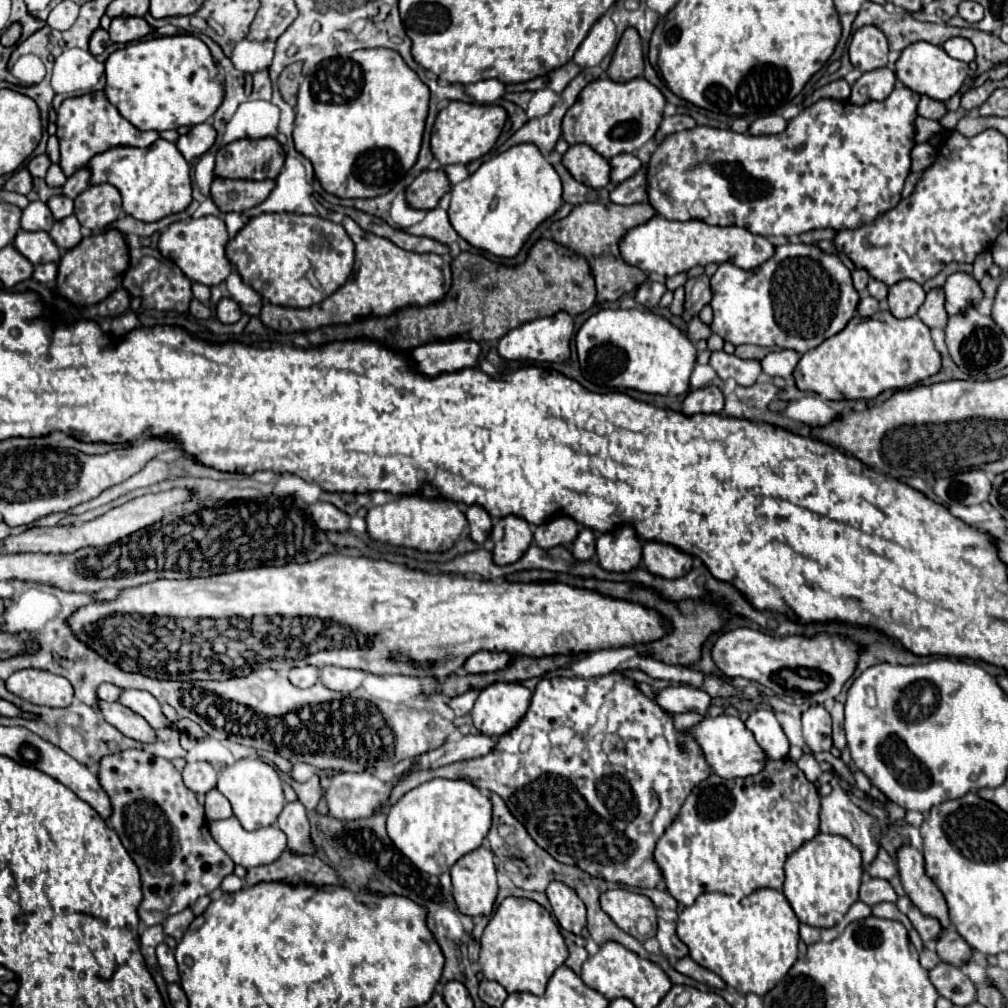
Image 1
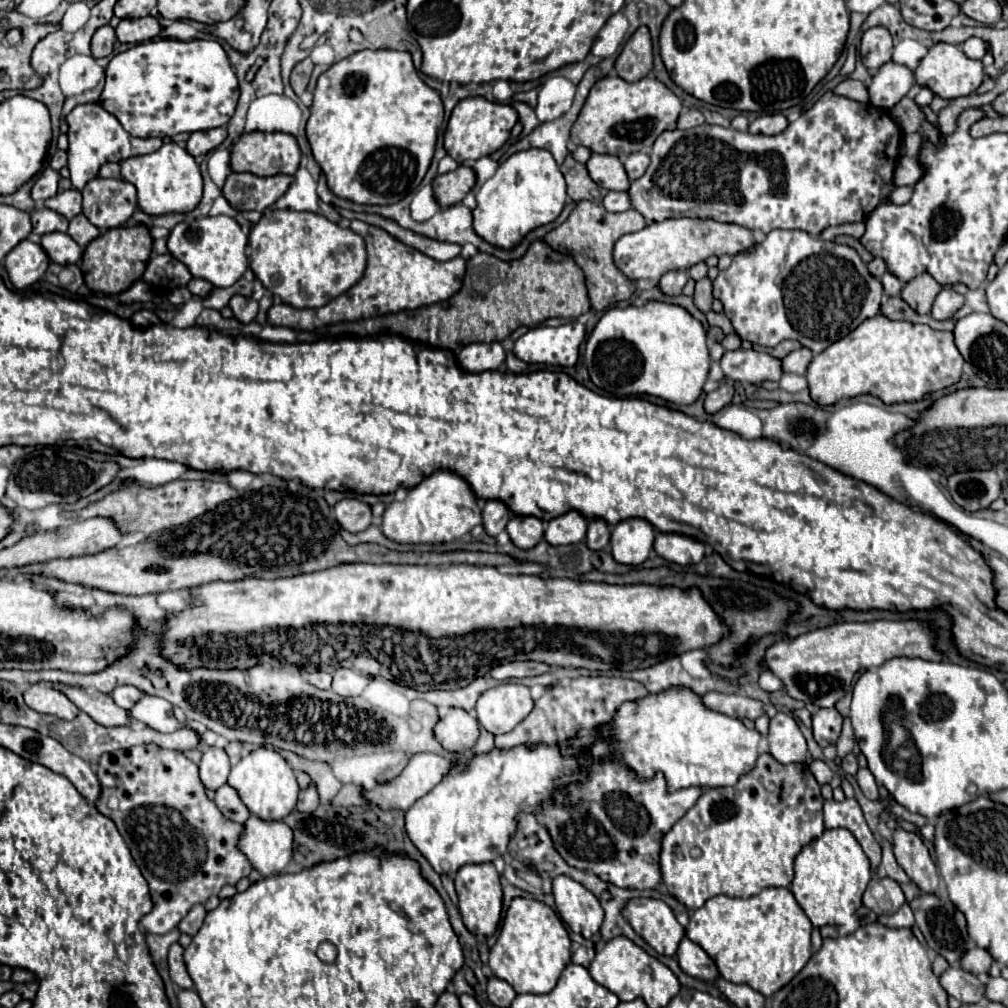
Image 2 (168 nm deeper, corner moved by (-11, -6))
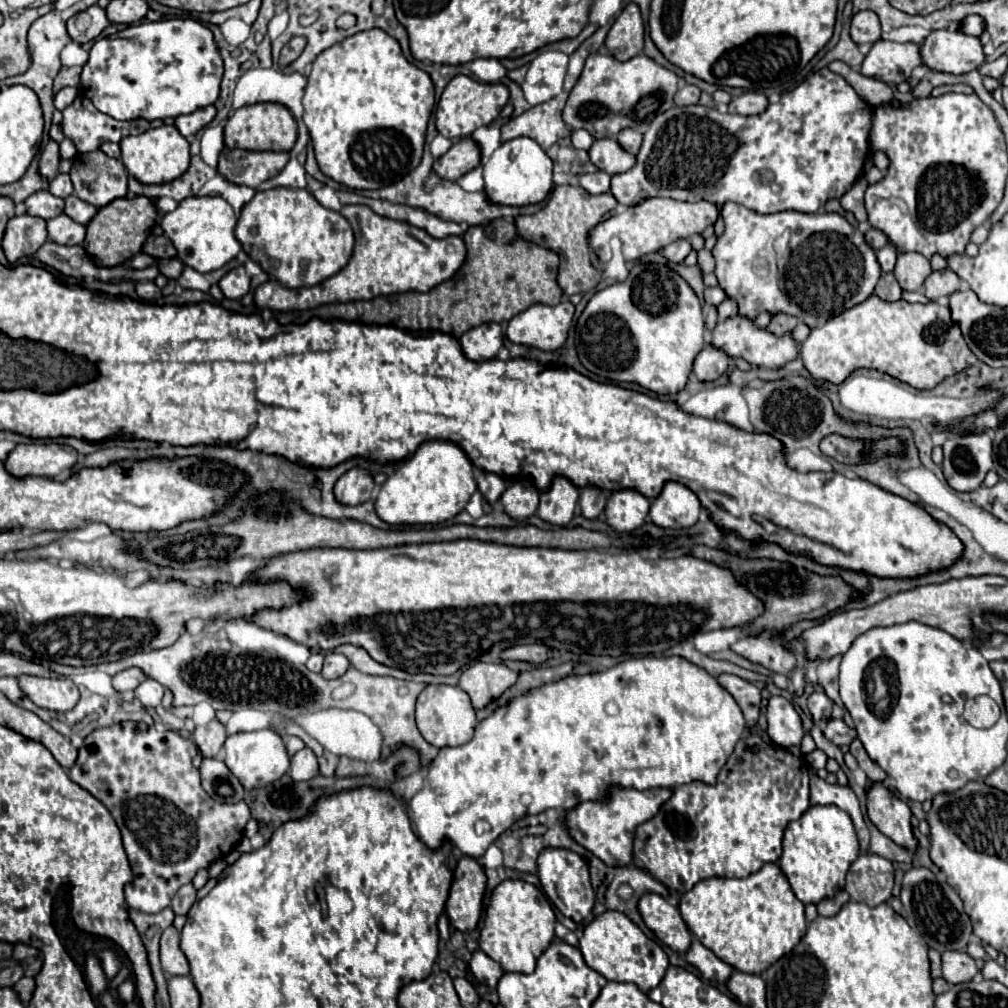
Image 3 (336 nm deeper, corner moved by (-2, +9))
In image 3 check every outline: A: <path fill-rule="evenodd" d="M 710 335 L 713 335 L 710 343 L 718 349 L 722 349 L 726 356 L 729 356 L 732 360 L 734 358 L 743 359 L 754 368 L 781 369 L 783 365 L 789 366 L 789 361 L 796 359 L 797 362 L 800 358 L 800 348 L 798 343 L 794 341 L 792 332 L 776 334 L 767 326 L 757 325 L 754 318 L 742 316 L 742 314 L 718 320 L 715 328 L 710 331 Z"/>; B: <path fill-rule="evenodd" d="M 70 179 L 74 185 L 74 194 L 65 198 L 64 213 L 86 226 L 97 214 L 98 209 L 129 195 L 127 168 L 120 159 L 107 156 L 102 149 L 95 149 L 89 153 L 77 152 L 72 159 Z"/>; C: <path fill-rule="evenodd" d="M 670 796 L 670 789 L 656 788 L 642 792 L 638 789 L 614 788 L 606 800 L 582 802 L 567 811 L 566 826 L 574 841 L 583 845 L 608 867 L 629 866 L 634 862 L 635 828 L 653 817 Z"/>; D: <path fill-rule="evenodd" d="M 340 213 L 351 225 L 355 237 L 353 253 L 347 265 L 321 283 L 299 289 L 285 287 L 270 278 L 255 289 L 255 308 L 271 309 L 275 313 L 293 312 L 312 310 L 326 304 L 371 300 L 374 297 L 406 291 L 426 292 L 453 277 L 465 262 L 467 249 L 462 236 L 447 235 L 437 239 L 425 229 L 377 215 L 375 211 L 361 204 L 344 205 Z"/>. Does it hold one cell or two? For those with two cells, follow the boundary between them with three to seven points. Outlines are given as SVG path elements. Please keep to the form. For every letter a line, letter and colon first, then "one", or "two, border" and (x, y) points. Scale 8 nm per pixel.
A: one
B: two, border (73, 194), (86, 200), (97, 209)
C: one
D: one

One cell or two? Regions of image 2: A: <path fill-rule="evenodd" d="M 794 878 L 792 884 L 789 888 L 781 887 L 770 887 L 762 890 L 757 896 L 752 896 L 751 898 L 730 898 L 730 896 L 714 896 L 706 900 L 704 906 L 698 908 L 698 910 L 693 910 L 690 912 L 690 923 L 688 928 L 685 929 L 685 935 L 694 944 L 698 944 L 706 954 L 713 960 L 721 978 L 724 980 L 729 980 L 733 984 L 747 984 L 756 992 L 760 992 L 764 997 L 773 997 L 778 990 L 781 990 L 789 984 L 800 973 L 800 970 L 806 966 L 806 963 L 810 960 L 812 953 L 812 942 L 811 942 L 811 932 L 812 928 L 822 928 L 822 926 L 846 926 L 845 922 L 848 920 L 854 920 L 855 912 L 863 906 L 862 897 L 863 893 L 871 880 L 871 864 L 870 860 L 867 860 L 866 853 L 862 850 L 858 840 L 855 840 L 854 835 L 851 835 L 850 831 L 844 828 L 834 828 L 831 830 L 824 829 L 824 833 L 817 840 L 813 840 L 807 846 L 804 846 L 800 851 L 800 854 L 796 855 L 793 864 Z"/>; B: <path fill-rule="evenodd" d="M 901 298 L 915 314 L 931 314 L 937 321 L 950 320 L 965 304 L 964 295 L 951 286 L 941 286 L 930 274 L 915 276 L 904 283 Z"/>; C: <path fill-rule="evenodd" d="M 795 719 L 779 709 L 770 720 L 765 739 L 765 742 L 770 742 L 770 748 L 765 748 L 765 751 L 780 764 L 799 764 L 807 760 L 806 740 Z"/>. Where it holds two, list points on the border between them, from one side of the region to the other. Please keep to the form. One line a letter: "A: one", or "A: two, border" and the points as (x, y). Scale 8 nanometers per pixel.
A: two, border (789, 888), (795, 901), (813, 927)
B: two, border (943, 286), (933, 300), (930, 309), (931, 313)
C: one

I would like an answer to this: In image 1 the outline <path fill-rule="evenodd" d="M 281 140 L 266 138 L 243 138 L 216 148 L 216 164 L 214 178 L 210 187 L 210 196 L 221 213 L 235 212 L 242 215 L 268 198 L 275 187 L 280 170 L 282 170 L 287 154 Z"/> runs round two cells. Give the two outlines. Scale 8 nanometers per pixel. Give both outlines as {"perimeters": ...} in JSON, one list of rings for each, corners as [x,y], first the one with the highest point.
{"perimeters":[[[[266,136],[266,138],[243,138],[216,148],[216,164],[214,172],[216,177],[242,179],[242,180],[266,180],[277,179],[282,170],[287,154],[281,140]]],[[[215,177],[210,196],[221,213],[235,212],[242,215],[268,198],[275,187],[275,179],[242,180]]]]}

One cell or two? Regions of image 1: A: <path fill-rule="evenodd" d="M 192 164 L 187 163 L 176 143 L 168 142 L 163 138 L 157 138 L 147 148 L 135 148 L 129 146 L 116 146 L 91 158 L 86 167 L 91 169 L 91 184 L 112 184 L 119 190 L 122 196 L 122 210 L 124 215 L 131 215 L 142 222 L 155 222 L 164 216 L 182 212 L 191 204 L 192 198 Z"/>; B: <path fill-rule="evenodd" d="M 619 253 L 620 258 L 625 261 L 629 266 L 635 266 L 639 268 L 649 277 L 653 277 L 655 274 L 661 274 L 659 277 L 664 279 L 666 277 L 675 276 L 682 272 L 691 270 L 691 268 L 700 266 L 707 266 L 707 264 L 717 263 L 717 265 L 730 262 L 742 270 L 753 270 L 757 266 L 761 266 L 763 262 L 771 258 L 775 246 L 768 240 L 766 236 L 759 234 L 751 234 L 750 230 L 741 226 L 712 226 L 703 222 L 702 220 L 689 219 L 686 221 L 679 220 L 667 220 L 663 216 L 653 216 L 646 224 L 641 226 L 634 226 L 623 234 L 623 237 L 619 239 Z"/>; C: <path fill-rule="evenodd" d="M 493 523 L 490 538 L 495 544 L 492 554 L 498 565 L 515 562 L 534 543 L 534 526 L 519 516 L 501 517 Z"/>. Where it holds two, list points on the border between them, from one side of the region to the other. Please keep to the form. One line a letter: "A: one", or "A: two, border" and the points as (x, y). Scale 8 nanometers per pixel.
A: one
B: one
C: one

